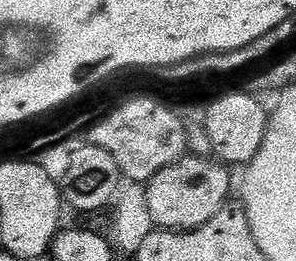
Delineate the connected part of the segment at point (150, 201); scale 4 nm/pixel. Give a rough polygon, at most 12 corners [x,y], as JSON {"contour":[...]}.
{"contour":[[190,157],[147,182],[158,229],[198,229],[229,197],[224,164]]}

